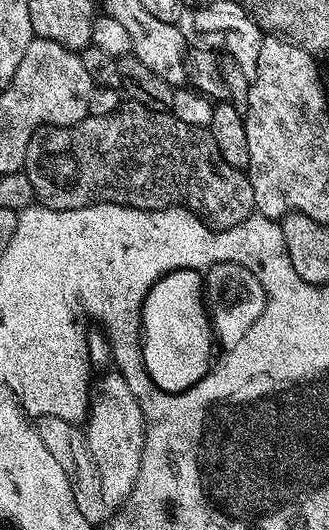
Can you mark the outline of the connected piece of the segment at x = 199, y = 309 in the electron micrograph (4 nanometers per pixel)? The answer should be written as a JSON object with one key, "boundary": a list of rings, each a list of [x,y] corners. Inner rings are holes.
{"boundary":[[[170,271],[143,298],[143,364],[151,380],[164,389],[197,385],[213,366],[213,319],[205,302],[205,279],[201,276],[199,271]]]}

